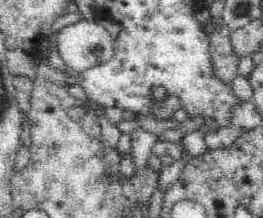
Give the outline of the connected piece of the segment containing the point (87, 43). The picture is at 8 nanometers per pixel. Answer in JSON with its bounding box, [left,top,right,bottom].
[57,18,115,73]

